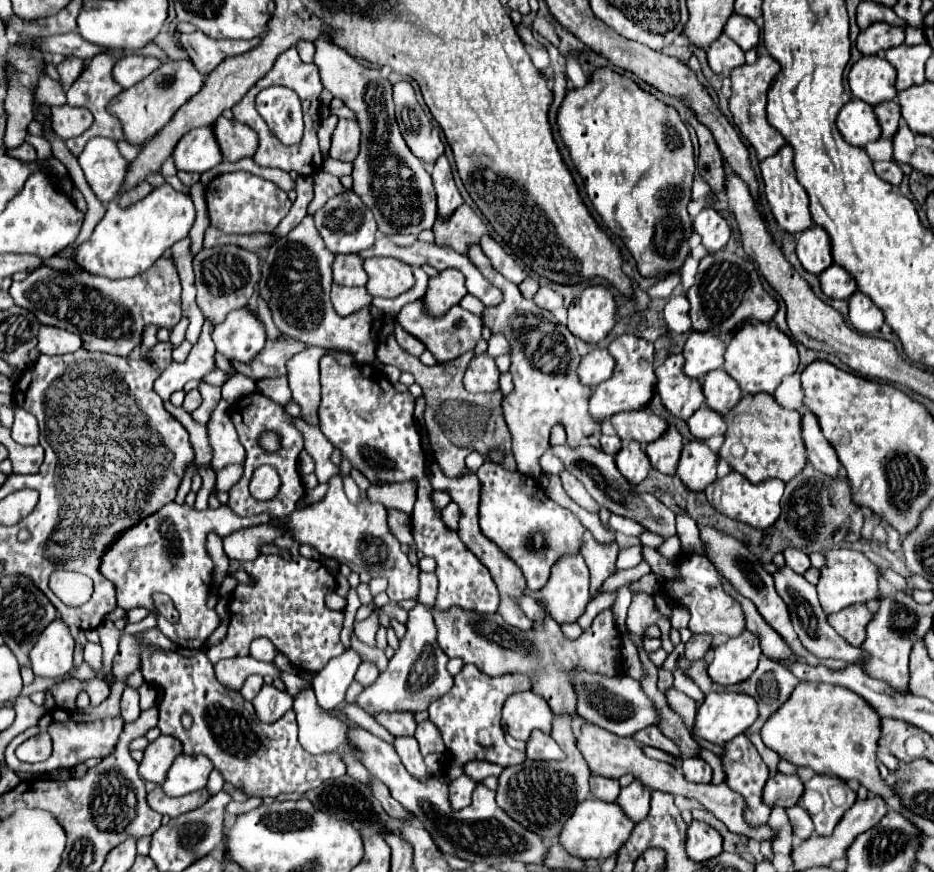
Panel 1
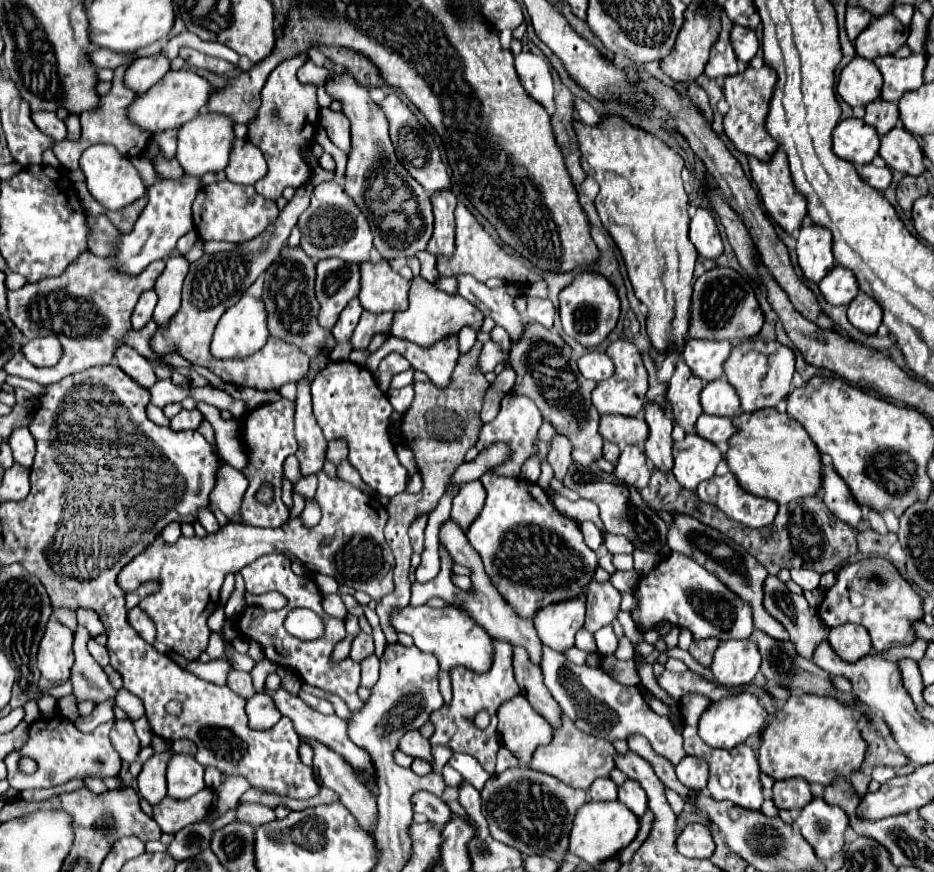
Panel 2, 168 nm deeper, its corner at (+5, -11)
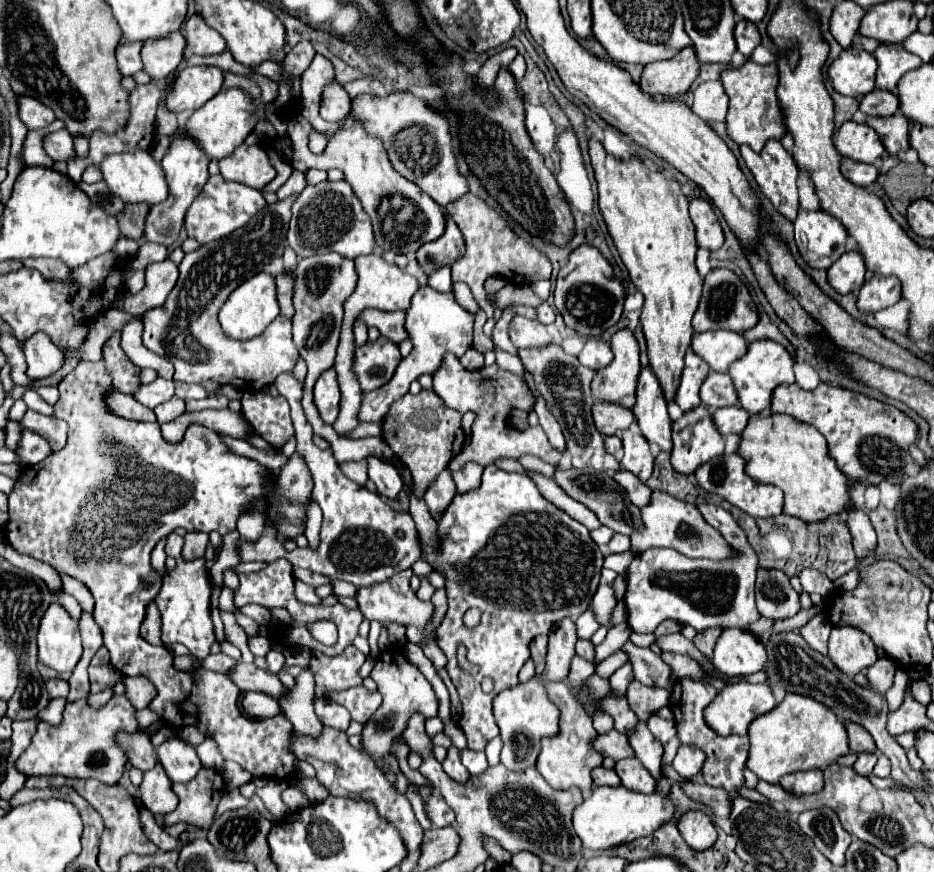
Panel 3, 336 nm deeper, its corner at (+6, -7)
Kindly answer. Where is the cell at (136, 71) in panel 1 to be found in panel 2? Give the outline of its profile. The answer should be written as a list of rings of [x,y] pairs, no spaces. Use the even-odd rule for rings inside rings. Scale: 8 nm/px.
[[[162,54],[156,56],[146,56],[138,58],[124,74],[124,84],[136,94],[146,92],[152,88],[166,72],[170,70],[170,60],[164,58]]]

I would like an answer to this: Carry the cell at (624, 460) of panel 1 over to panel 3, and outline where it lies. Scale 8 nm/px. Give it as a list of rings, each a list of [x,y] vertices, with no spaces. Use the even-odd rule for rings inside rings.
[[[623,430],[623,458],[621,466],[633,472],[641,482],[645,482],[653,472],[653,454],[649,450],[649,442],[637,430]]]

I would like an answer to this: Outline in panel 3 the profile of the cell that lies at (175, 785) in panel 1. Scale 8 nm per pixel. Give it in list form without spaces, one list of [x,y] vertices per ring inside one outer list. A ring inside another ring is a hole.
[[[179,736],[165,740],[155,748],[155,752],[171,782],[189,782],[201,770],[201,760],[195,752],[195,746]]]

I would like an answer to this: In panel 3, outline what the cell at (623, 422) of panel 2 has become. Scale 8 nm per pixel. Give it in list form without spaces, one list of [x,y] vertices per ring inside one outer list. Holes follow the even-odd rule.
[[[595,400],[595,404],[593,404],[593,422],[595,422],[595,428],[603,436],[611,436],[611,434],[617,434],[619,430],[629,428],[635,422],[635,416],[625,406]]]

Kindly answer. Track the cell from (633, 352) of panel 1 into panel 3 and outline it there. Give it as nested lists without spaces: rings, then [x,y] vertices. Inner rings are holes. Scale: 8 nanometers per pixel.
[[[619,330],[611,338],[615,358],[609,366],[597,370],[591,392],[593,398],[621,404],[625,408],[635,406],[635,386],[641,370],[639,346],[631,330]]]

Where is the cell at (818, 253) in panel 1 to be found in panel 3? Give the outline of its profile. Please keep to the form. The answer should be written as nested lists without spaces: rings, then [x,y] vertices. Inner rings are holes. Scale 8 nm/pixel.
[[[799,210],[795,242],[811,268],[829,268],[845,252],[845,226],[823,210]]]

